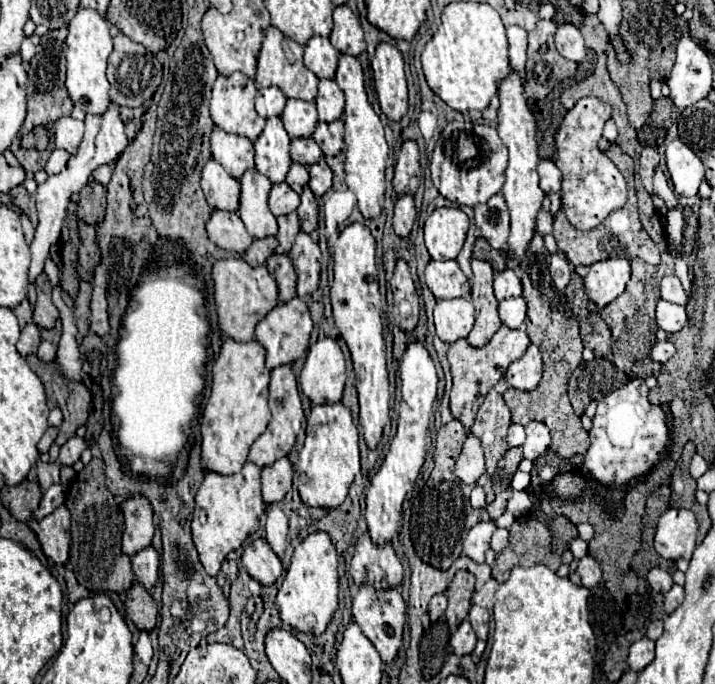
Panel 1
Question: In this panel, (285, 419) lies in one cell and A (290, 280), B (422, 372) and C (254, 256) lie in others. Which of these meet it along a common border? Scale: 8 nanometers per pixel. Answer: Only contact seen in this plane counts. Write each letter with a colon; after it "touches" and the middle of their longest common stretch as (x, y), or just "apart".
A: apart
B: apart
C: apart

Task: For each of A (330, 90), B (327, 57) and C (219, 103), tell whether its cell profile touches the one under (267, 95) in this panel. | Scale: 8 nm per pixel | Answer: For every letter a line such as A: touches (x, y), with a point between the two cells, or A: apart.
A: apart
B: apart
C: touches (255, 108)

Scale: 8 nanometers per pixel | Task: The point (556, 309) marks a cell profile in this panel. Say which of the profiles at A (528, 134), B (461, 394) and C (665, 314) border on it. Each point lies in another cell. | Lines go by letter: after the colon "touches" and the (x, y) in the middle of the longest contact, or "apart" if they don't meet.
A: touches (526, 247)
B: touches (527, 334)
C: apart

